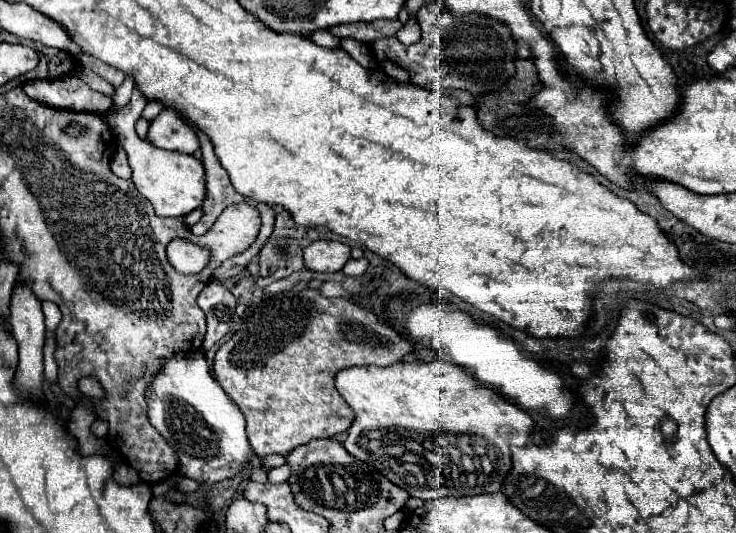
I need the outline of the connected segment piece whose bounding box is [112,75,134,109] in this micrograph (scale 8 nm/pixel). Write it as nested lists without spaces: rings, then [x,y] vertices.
[[[128,75],[124,79],[124,83],[116,89],[116,95],[112,97],[114,99],[114,109],[122,109],[122,107],[128,105],[130,95],[132,95],[132,89],[134,89],[134,79]]]

